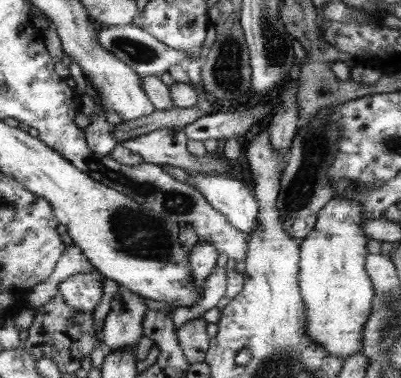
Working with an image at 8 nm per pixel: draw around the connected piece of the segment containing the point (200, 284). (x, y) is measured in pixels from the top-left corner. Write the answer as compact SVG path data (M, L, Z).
M200 240L193 245L193 250L189 252L189 268L192 269L197 287L197 303L203 296L203 288L207 283L208 277L212 275L217 266L217 248L209 241Z

